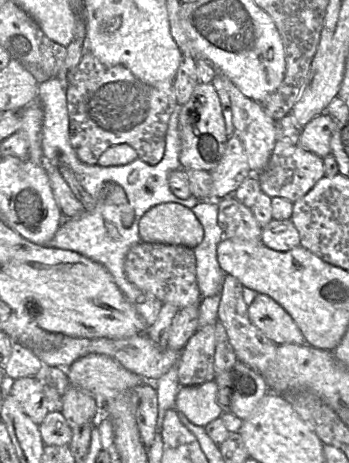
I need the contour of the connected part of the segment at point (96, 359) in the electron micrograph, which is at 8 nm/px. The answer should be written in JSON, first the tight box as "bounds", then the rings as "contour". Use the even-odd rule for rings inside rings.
{"bounds":[66,354,146,409],"contour":[[[88,354],[76,360],[66,368],[66,375],[70,385],[83,389],[99,399],[101,409],[103,409],[103,402],[115,398],[126,390],[137,388],[146,382],[139,375],[124,368],[116,360],[103,354]]]}

